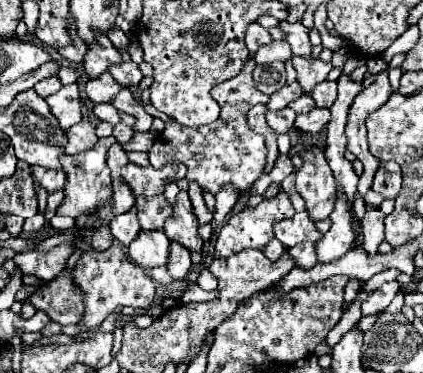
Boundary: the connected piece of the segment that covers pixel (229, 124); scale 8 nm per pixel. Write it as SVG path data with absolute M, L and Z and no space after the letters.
M253 58L245 62L245 68L231 80L225 80L213 88L211 96L221 106L221 114L213 124L201 128L185 128L175 120L167 122L159 138L149 150L149 160L153 168L161 168L167 162L183 162L187 166L187 180L197 182L203 190L217 194L225 184L233 182L241 192L247 192L253 182L265 172L267 148L265 138L249 130L247 110L255 104L267 104L269 96L259 92L253 84L251 72L255 64Z

